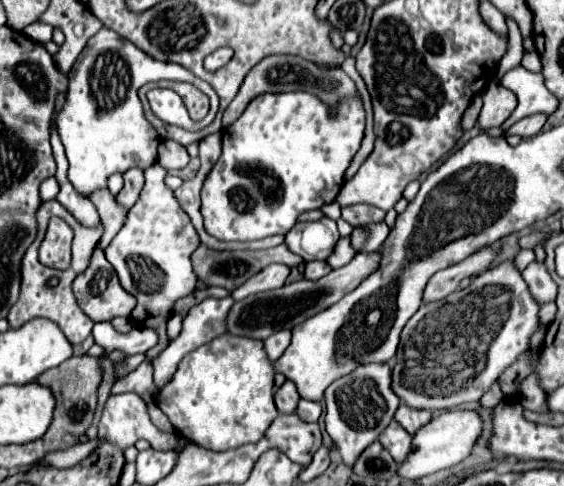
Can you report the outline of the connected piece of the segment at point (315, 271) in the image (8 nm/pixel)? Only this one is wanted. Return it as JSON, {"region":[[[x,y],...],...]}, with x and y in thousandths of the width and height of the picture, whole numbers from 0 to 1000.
{"region":[[[555,535],[555,539],[541,543],[541,572],[548,572],[548,576],[566,576],[569,568],[576,568],[583,560],[587,560],[587,551],[573,535]]]}

